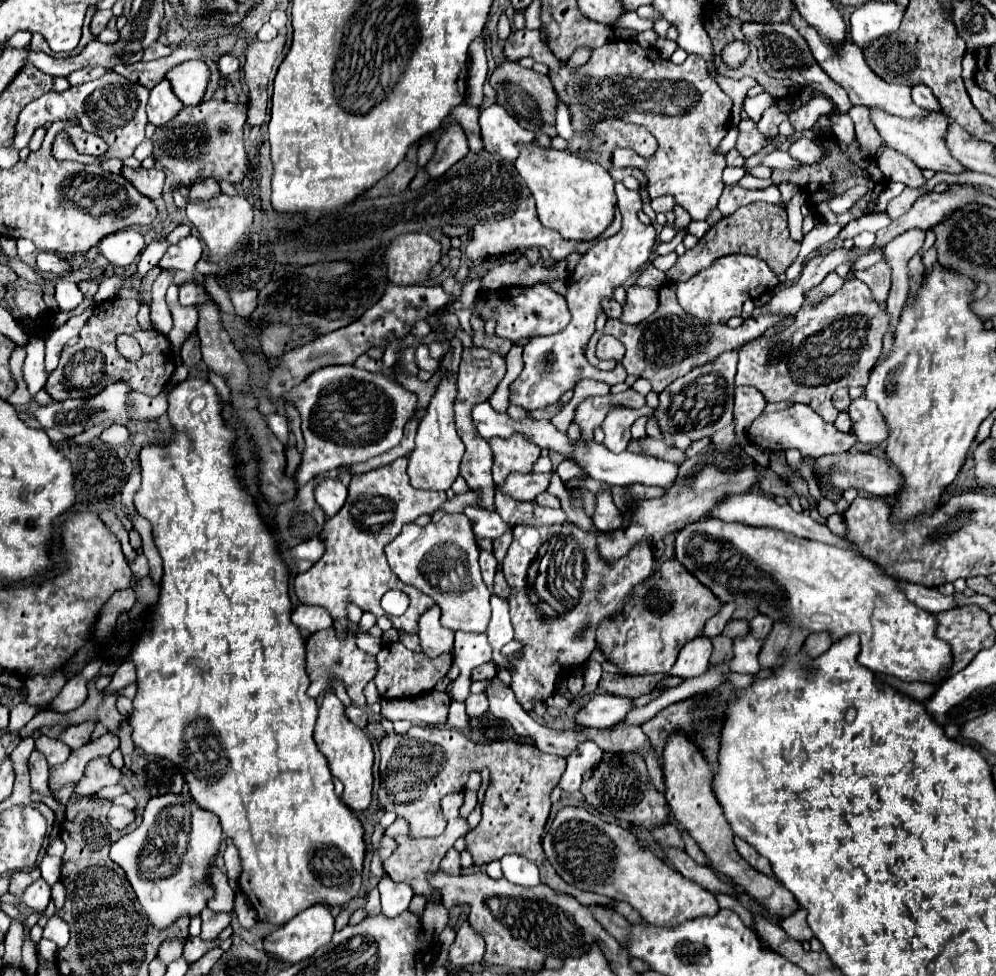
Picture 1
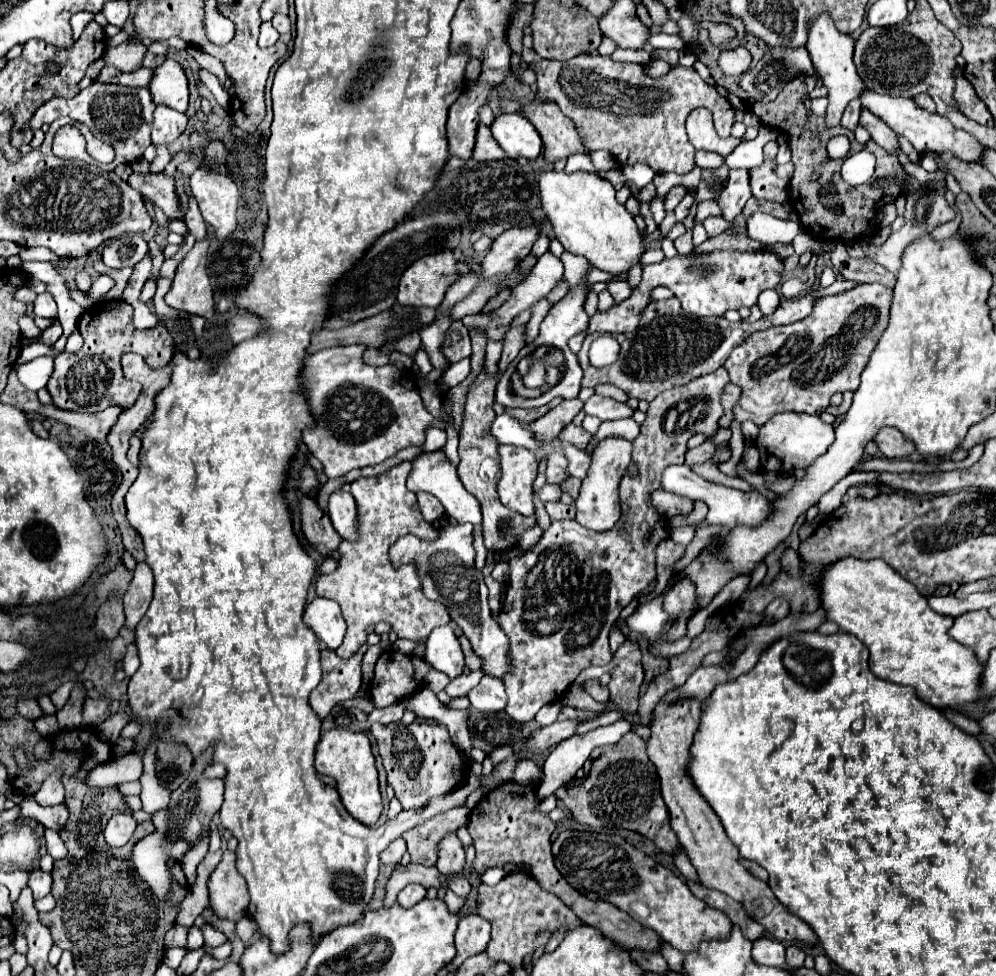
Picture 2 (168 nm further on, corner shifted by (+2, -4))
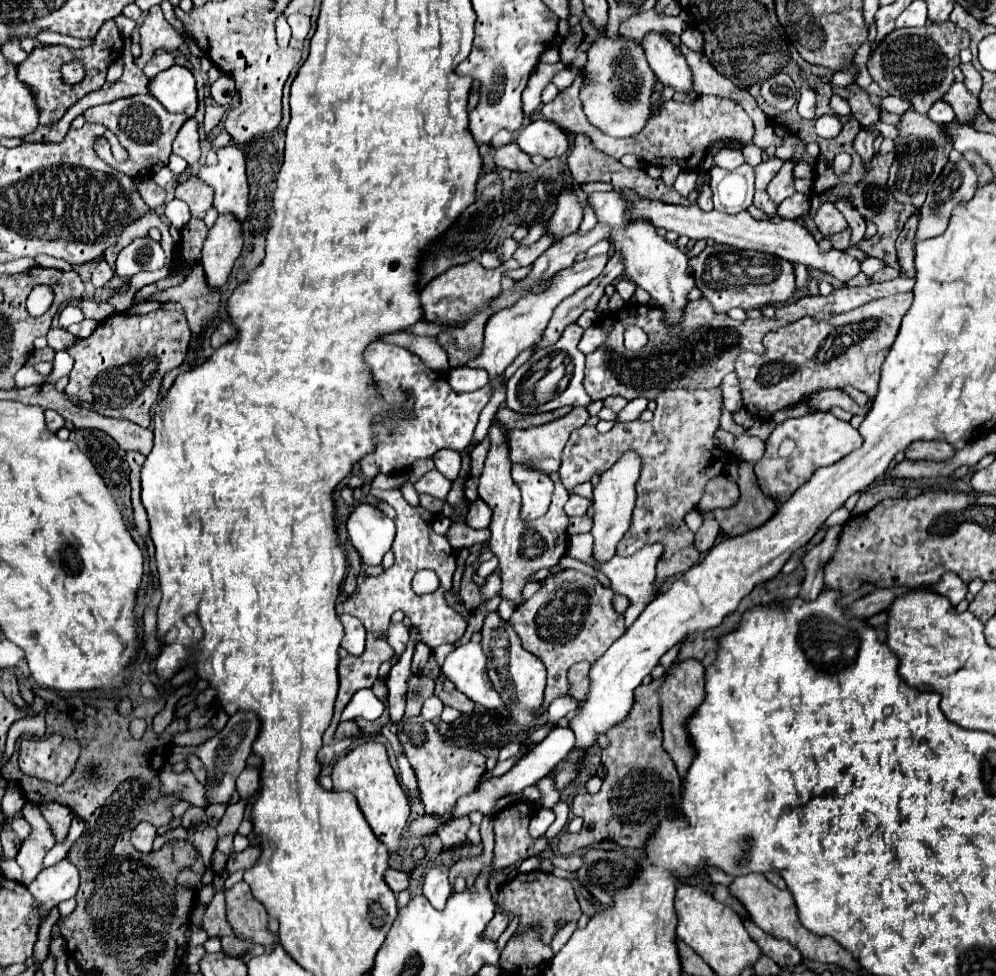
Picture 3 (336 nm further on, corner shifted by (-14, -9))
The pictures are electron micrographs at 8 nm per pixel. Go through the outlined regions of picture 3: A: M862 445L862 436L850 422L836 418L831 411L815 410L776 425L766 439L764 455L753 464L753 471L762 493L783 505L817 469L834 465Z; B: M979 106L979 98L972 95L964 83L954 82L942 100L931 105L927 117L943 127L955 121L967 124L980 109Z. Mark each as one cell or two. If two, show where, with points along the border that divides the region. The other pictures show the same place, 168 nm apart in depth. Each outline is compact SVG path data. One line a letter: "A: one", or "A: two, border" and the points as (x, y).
A: one
B: two, border (940, 100), (943, 100), (953, 110), (956, 120)

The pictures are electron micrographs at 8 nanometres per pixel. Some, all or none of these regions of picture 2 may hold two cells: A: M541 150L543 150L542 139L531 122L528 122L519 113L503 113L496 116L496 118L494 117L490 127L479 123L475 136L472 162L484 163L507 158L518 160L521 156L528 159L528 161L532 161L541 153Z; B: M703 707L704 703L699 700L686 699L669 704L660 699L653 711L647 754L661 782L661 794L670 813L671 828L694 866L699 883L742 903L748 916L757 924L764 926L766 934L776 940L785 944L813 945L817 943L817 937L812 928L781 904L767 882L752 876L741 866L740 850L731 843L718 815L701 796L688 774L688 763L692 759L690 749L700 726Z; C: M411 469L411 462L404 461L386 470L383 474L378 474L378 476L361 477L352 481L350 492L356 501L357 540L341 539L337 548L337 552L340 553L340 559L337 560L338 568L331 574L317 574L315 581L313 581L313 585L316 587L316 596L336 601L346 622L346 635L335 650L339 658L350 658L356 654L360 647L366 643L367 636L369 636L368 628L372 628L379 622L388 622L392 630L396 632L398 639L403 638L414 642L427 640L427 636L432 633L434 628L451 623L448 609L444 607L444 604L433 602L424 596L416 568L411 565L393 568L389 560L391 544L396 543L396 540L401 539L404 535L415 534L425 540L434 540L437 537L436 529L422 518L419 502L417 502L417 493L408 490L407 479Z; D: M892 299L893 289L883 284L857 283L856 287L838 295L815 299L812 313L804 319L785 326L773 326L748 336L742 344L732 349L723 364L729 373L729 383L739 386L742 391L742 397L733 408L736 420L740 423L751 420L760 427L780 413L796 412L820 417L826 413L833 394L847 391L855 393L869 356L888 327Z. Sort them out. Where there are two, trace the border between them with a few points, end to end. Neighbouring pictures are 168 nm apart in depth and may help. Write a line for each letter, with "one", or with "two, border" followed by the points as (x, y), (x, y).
A: two, border (490, 127), (489, 131), (493, 139), (508, 157)
B: one
C: one
D: one

